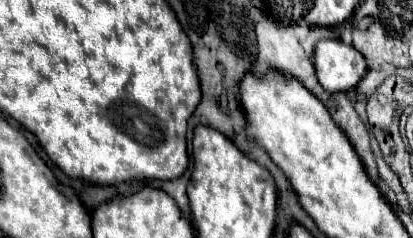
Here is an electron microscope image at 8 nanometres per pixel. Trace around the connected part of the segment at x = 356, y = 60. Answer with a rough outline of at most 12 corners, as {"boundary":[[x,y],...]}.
{"boundary":[[321,40],[315,70],[327,92],[347,92],[367,64],[353,46]]}

